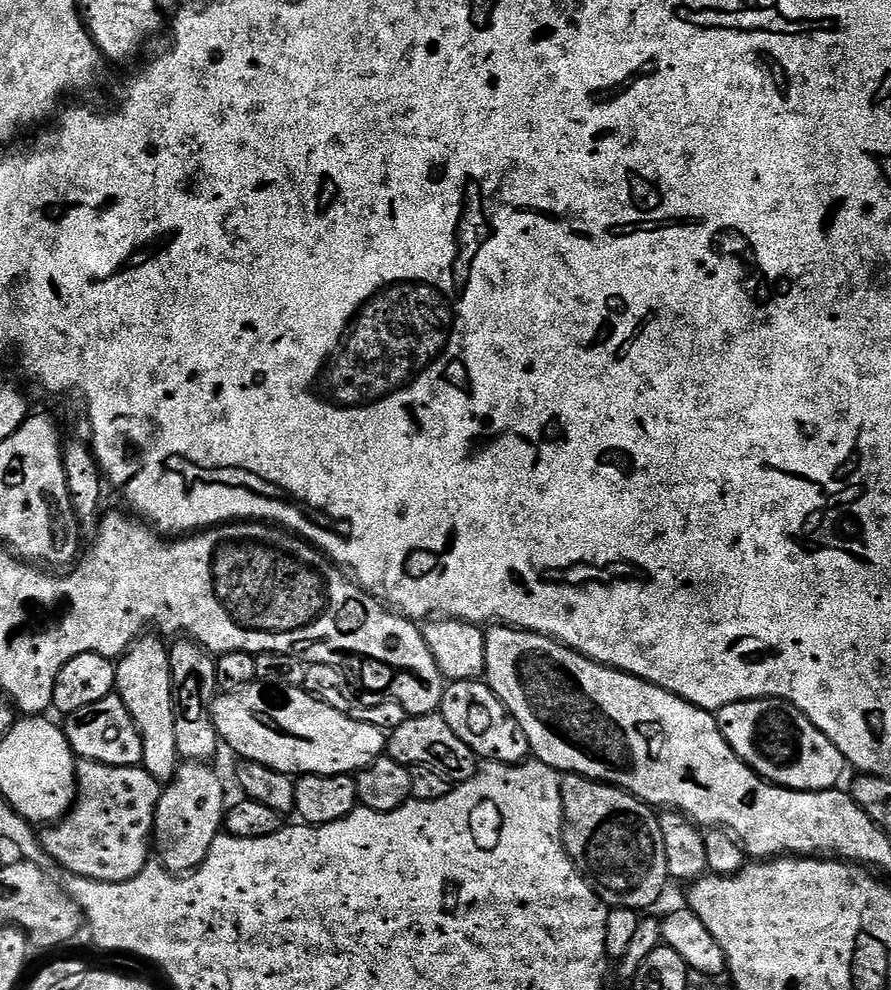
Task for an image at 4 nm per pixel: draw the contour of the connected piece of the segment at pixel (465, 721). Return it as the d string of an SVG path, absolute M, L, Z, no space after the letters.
M453 679L444 689L438 712L446 718L450 730L454 730L454 734L458 734L458 738L462 738L481 761L522 764L529 759L528 739L522 726L518 726L487 683L479 679Z

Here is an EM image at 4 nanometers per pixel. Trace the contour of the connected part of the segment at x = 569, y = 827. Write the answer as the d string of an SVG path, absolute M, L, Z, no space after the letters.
M567 773L561 784L564 812L564 848L581 873L595 886L597 896L611 907L624 907L639 912L654 905L670 882L670 865L666 860L659 815L644 801L623 788Z

